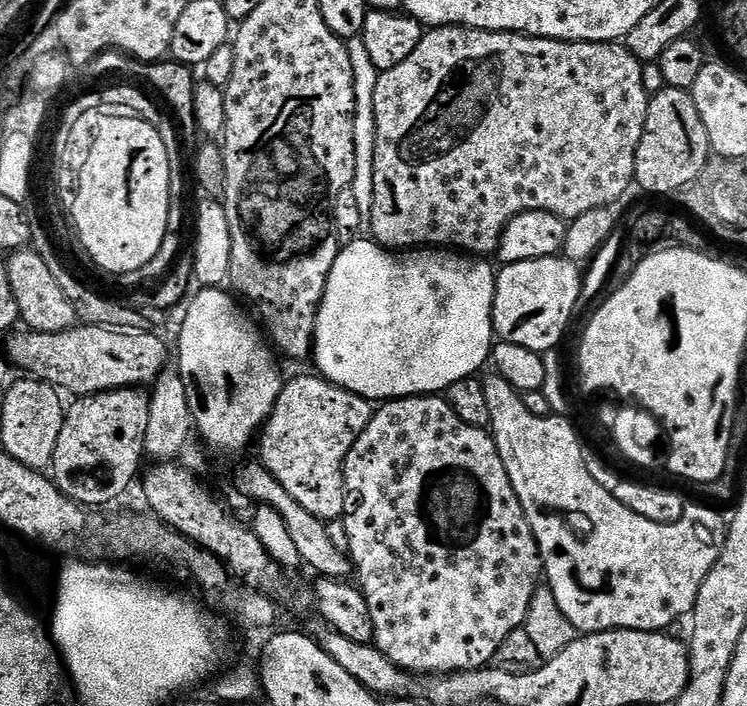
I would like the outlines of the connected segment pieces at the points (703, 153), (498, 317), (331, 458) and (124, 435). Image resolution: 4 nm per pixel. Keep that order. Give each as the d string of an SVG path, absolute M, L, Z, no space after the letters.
M666 87L651 97L646 110L646 126L642 130L642 142L638 142L636 155L635 187L652 196L668 196L679 193L688 184L695 184L713 155L706 126L694 106L691 91L686 88Z
M547 256L530 262L503 265L496 272L492 299L492 330L503 343L526 346L541 354L559 349L560 339L572 320L576 303L581 303L581 269L571 260Z
M319 374L296 376L289 379L278 394L276 405L263 428L258 433L261 464L290 490L294 502L298 502L310 514L325 522L339 520L344 515L344 459L354 446L358 434L366 430L374 411L373 401L362 398L345 388L339 388Z
M119 388L118 391L110 392L100 392L98 395L90 395L84 397L77 397L72 403L67 407L65 411L65 416L63 420L62 431L58 436L58 443L54 448L54 458L52 459L51 473L53 480L60 488L60 492L66 494L76 503L80 503L85 507L95 507L100 508L103 506L108 506L108 504L114 501L116 498L120 497L137 478L139 477L141 468L141 462L144 462L145 457L145 438L147 431L147 423L150 422L150 410L149 410L149 393L142 388Z

